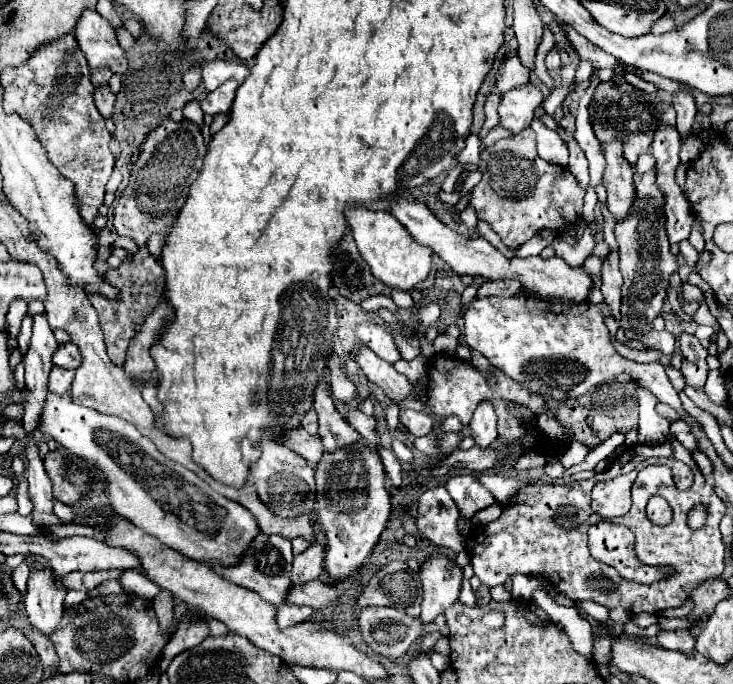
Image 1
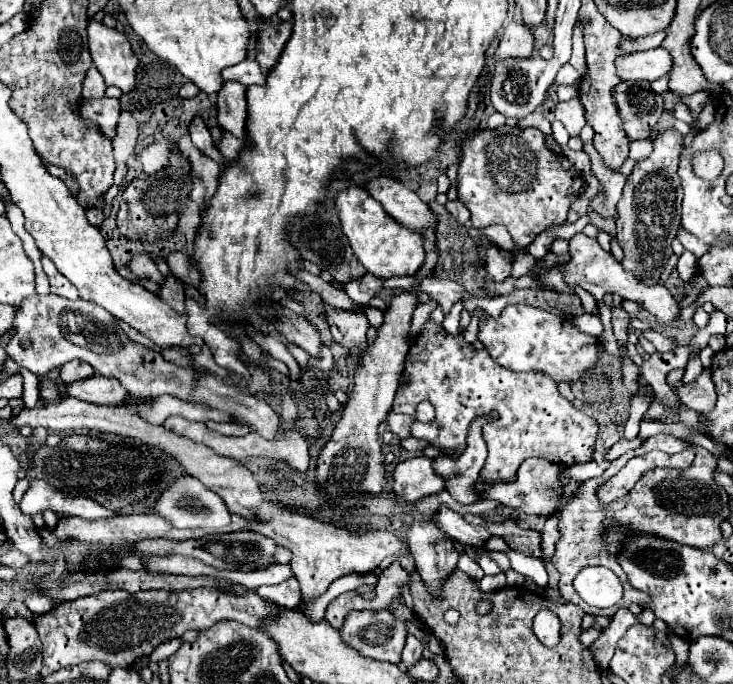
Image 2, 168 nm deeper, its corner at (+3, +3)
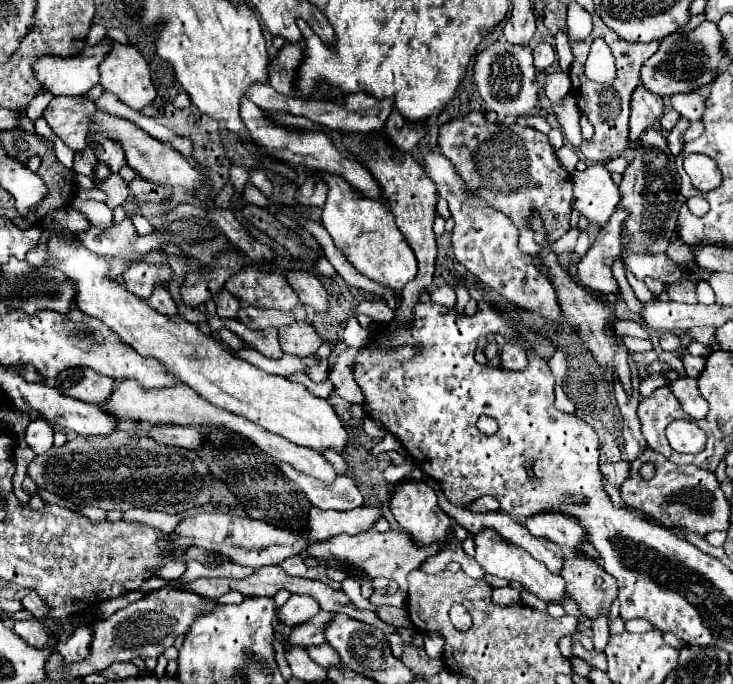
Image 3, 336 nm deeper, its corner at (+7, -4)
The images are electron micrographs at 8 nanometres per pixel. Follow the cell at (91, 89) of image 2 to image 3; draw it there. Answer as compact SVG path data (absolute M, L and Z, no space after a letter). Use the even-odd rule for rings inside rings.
M56 96L44 110L44 118L58 138L72 150L84 150L88 146L86 134L92 128L92 116L98 106L88 96Z

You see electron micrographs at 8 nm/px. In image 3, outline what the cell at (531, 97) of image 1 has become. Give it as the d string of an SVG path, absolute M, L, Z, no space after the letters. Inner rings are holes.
M504 38L490 44L484 52L476 56L474 82L486 104L486 110L496 112L500 122L504 122L506 116L534 114L540 100L540 84L536 80L533 50L529 46L506 44Z

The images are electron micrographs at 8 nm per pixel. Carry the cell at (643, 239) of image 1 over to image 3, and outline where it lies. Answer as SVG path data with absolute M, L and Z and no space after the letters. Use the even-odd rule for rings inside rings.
M650 128L634 142L634 160L624 172L620 192L622 200L618 206L628 212L628 218L622 224L622 244L636 254L666 254L670 234L676 226L678 208L684 204L684 198L678 192L674 156L658 130Z

